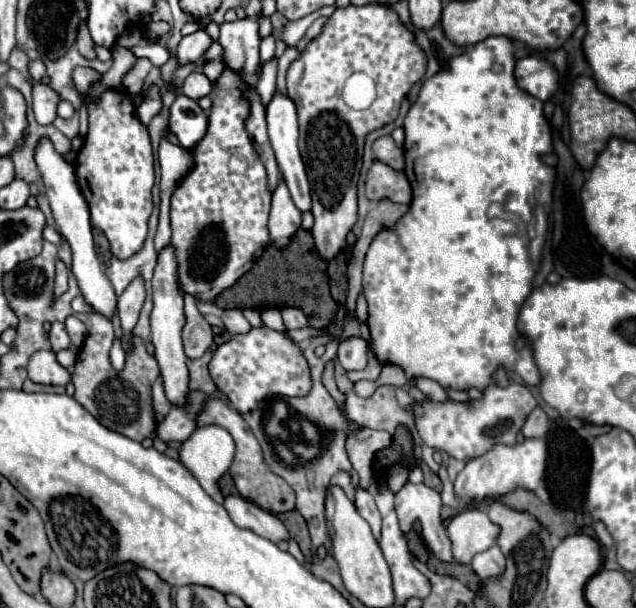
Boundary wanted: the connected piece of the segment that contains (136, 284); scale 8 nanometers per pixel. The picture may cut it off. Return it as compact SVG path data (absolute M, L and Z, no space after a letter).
M136 276L128 284L124 294L118 298L118 312L120 312L120 320L122 320L122 328L124 328L124 336L122 336L124 350L130 350L128 340L130 340L130 334L132 334L132 328L138 320L144 298L146 298L146 288L144 288L142 276Z

